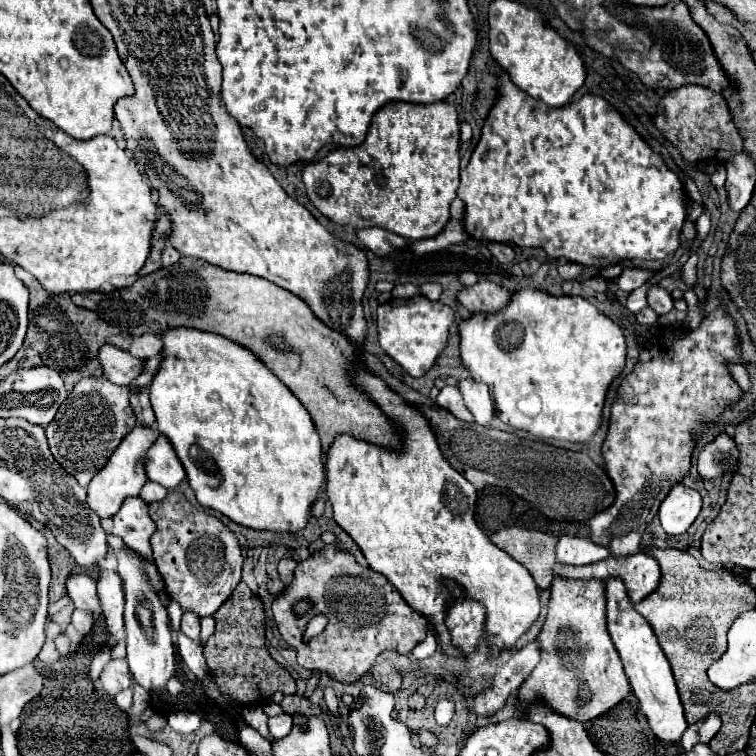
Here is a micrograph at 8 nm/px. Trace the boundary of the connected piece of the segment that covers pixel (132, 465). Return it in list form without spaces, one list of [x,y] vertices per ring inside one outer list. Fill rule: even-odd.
[[[136,424],[136,428],[120,442],[120,446],[116,448],[116,452],[112,454],[112,458],[108,460],[108,464],[104,466],[104,470],[100,470],[92,482],[88,484],[88,506],[104,520],[104,518],[112,518],[122,502],[128,496],[138,496],[142,486],[146,484],[146,476],[144,476],[144,466],[142,466],[142,458],[144,458],[144,450],[148,450],[148,446],[152,446],[152,442],[158,438],[158,430],[152,426],[140,426]]]

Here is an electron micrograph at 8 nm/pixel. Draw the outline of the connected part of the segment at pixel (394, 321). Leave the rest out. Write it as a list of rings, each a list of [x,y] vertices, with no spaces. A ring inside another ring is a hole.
[[[422,294],[412,298],[392,298],[386,304],[380,304],[376,310],[378,340],[382,350],[394,358],[410,376],[424,376],[446,348],[450,326],[456,318],[454,308],[440,302],[432,302]]]

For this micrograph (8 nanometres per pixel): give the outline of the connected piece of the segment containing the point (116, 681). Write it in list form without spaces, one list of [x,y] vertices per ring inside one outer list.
[[[110,660],[100,674],[100,684],[110,696],[116,696],[120,690],[128,688],[132,684],[132,676],[126,660]]]

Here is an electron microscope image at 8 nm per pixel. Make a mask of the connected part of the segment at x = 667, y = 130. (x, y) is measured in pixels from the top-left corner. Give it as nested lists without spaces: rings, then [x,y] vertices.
[[[680,86],[676,90],[670,90],[660,100],[656,113],[660,114],[654,115],[655,125],[682,152],[686,162],[704,160],[714,152],[718,152],[718,158],[722,158],[724,150],[742,150],[742,138],[736,130],[736,124],[732,122],[724,96],[704,86]]]

